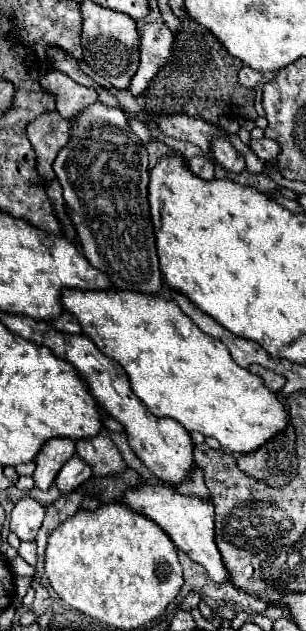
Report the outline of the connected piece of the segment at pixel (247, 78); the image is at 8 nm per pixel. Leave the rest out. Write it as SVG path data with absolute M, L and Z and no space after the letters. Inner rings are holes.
M244 65L244 67L242 67L242 71L238 73L238 77L240 77L240 85L244 85L244 87L248 87L248 89L254 89L254 87L260 83L262 73L260 73L260 71L250 69L248 65Z

